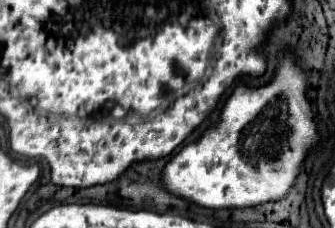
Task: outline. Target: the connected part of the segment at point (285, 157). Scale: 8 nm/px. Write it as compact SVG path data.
M286 55L272 83L258 89L246 85L234 89L220 113L220 121L164 167L164 185L178 197L214 209L278 201L292 187L302 159L316 141L318 131L306 99L304 69Z

